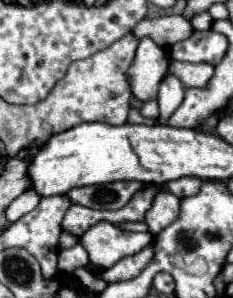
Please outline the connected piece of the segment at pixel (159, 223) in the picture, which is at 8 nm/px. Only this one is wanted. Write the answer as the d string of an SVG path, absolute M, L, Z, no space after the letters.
M159 192L155 196L153 208L147 212L145 222L149 226L149 232L157 236L163 228L167 228L175 218L179 216L179 198L169 192Z

